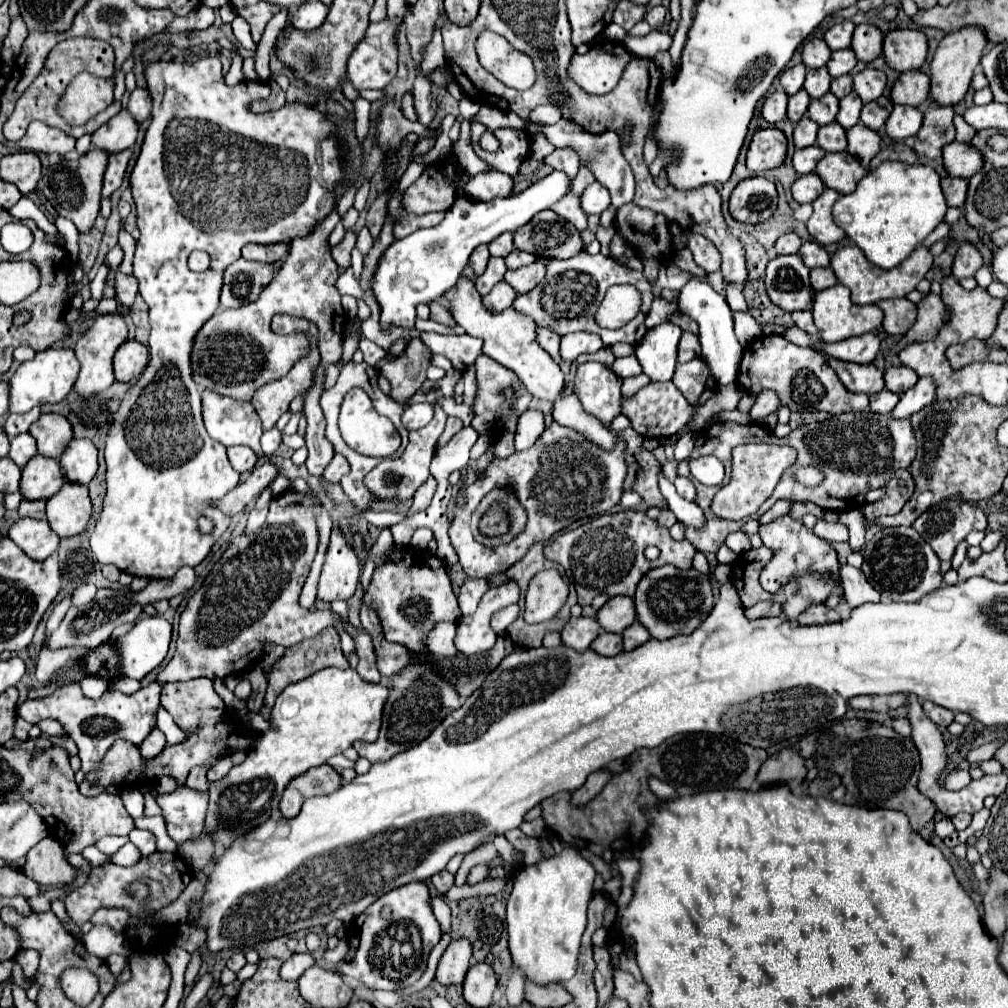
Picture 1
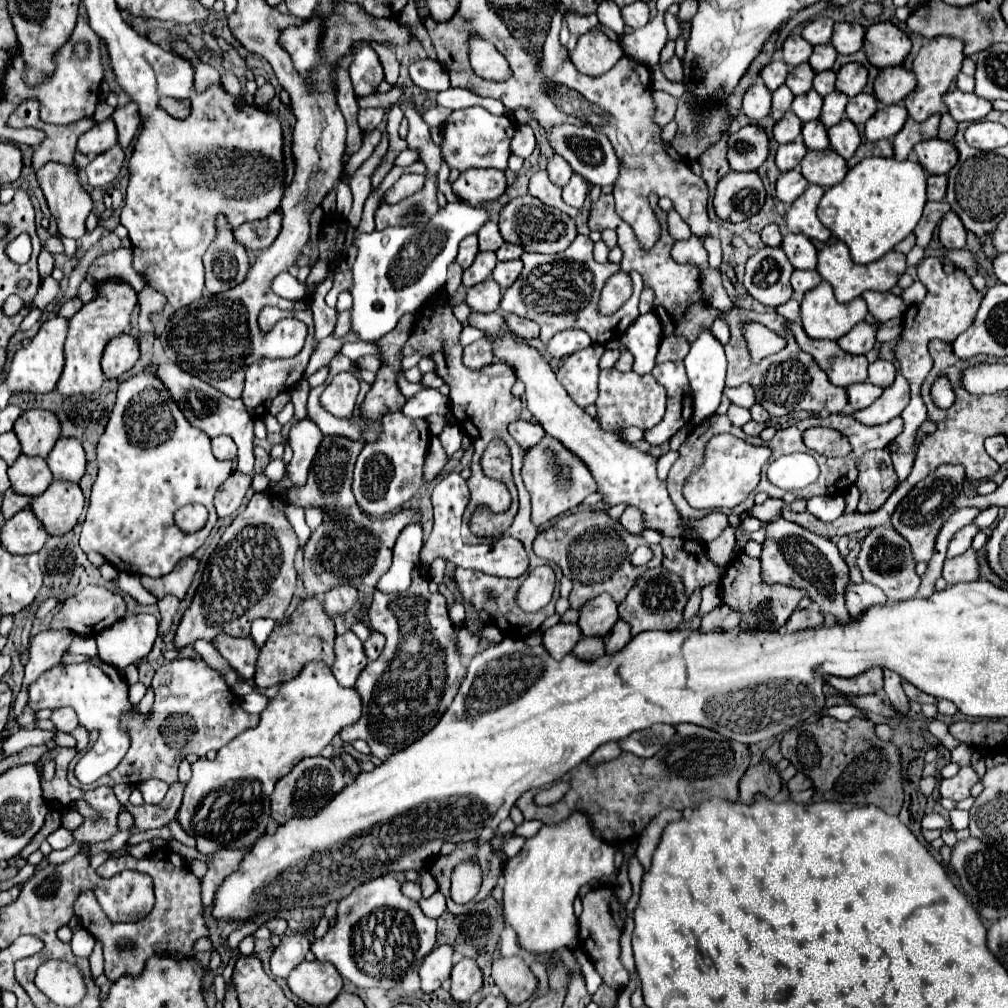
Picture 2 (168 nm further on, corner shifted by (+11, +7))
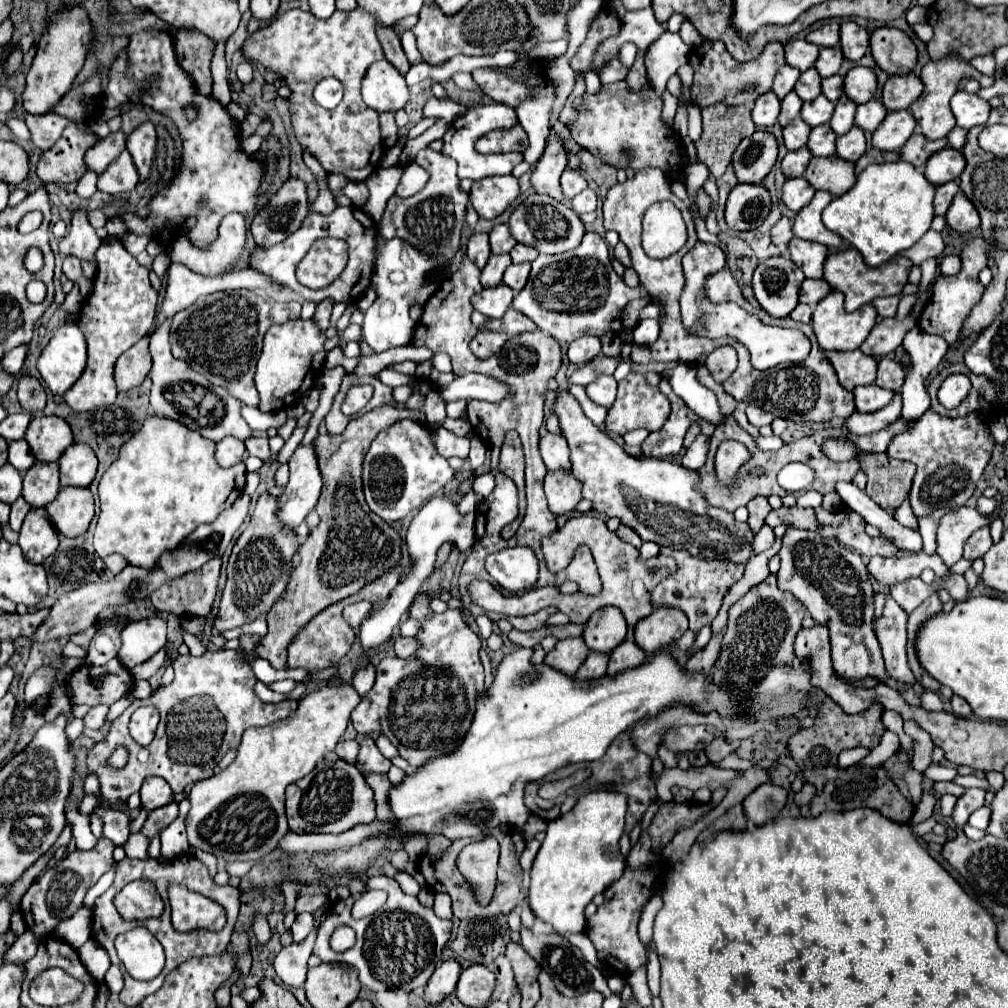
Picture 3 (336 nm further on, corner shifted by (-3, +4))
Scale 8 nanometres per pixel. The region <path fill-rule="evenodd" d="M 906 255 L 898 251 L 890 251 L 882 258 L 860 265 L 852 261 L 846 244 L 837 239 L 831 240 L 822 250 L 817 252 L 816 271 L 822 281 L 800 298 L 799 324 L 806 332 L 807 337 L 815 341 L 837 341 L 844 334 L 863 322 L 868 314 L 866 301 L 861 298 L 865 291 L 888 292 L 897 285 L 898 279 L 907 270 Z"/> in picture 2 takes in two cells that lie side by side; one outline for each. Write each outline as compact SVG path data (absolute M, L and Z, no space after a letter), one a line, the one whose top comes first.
M833 239L817 252L815 270L822 277L822 281L828 282L830 287L834 289L836 300L840 303L847 303L854 298L861 297L865 291L890 291L893 286L897 285L898 279L904 275L906 268L906 255L894 250L884 254L882 258L870 262L870 264L856 264L850 257L848 246L842 241Z
M823 281L815 286L809 292L806 292L803 297L800 298L800 320L799 324L802 325L802 329L806 332L807 337L815 339L815 341L837 341L844 334L863 322L868 314L866 301L861 297L854 298L854 300L847 303L840 303L836 300L834 289L830 287L828 282Z

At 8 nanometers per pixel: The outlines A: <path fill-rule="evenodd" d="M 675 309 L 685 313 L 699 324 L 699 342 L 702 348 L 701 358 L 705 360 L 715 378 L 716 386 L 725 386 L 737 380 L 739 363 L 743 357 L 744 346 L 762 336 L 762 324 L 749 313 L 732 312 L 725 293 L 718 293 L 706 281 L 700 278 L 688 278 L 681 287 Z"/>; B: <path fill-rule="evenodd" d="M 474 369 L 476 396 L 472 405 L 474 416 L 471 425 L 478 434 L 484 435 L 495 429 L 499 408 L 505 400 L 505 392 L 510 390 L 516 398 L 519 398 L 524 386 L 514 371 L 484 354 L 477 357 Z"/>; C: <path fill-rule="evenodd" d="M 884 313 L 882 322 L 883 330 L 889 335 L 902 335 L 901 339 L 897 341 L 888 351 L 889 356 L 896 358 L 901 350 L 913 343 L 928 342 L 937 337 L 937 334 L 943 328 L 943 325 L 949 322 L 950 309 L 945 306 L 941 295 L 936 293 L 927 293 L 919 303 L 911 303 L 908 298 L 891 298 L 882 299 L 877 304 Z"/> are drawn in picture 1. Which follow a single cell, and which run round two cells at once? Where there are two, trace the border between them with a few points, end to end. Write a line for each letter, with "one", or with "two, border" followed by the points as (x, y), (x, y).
A: two, border (732, 312), (733, 332), (736, 339), (743, 346)
B: one
C: two, border (916, 304), (916, 318), (913, 326), (902, 335)

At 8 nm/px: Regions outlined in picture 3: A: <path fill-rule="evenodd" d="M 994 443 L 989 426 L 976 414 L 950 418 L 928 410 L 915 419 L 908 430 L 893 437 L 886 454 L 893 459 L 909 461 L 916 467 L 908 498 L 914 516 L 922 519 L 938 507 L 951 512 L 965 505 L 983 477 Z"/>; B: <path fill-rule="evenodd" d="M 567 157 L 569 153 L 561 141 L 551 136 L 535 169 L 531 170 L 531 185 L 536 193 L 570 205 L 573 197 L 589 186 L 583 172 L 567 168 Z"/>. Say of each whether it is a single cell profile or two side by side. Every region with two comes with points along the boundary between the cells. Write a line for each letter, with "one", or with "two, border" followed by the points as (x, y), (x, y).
A: one
B: two, border (567, 168), (561, 174), (559, 183), (564, 196), (569, 201)

